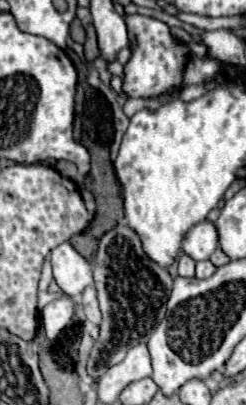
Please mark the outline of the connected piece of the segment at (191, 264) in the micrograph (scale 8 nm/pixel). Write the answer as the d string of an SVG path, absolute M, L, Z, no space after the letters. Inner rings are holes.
M187 255L179 257L179 275L181 277L193 277L195 275L195 261Z

